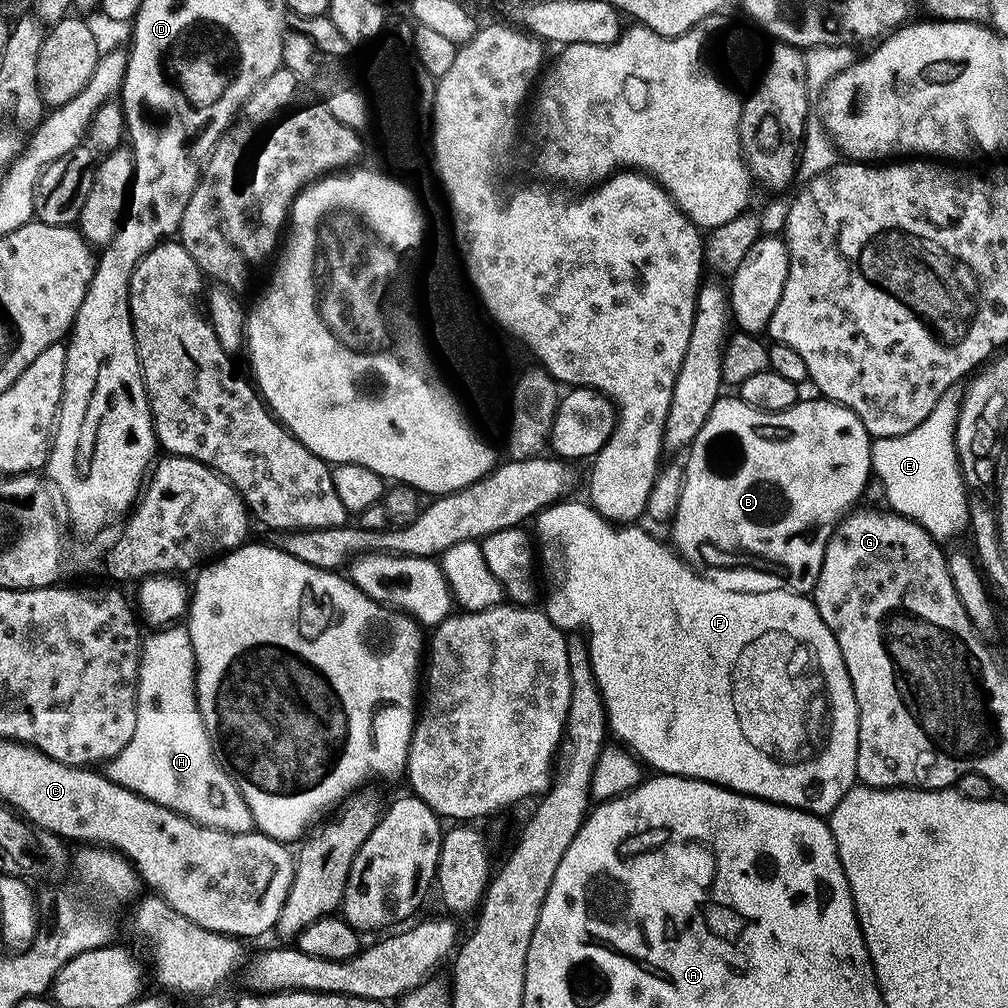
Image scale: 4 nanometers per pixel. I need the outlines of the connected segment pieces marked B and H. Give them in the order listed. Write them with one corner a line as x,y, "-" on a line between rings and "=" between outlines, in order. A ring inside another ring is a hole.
725,395
716,401
714,410
706,418
702,430
694,438
691,448
687,449
688,464
683,465
684,485
680,501
676,507
676,514
670,521
672,527
672,540
670,544
673,549
688,564
700,566
700,563
713,564
716,568
728,568
731,564
748,564
751,560
761,560
764,564
773,564
781,568
786,575
792,576
795,591
804,594
816,587
818,574
822,570
822,558
828,546
828,540
836,530
836,525
857,507
860,495
868,484
868,476
873,475
872,471
872,441
866,426
846,406
836,404
833,400
815,398
816,400
804,400
790,405
784,412
766,412
758,408
751,408
745,400
735,395
=
164,626
143,637
140,649
140,676
136,679
134,738
130,738
130,742
120,751
119,756
107,761
106,775
115,784
121,784
131,792
137,792
139,796
166,806
172,812
182,814
194,822
205,824
207,828
217,828
223,832
253,831
250,810
228,776
227,767
218,759
217,749
212,747
212,739
209,738
200,717
196,701
194,650
187,631
183,627
176,627
180,626

